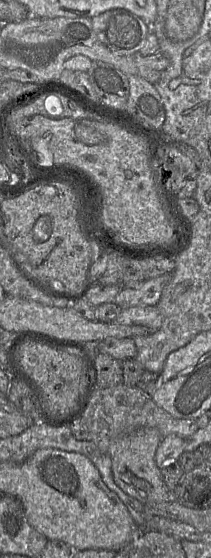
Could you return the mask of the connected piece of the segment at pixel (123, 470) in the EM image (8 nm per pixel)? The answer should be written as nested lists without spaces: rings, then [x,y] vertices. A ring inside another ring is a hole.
[[[141,428],[132,434],[119,437],[111,442],[108,454],[112,460],[115,483],[129,496],[143,504],[161,503],[172,499],[162,478],[162,471],[155,461],[156,450],[162,435],[156,428]]]

